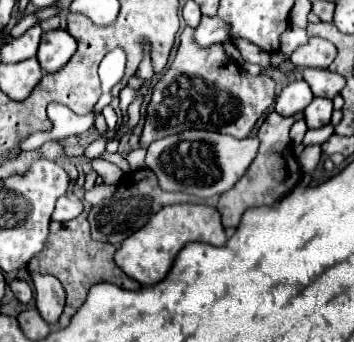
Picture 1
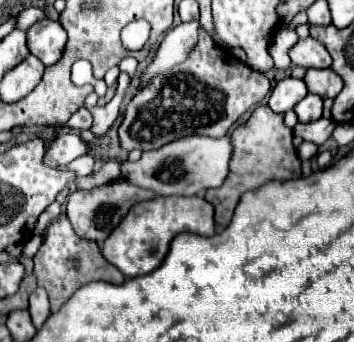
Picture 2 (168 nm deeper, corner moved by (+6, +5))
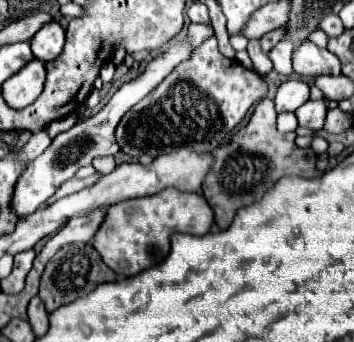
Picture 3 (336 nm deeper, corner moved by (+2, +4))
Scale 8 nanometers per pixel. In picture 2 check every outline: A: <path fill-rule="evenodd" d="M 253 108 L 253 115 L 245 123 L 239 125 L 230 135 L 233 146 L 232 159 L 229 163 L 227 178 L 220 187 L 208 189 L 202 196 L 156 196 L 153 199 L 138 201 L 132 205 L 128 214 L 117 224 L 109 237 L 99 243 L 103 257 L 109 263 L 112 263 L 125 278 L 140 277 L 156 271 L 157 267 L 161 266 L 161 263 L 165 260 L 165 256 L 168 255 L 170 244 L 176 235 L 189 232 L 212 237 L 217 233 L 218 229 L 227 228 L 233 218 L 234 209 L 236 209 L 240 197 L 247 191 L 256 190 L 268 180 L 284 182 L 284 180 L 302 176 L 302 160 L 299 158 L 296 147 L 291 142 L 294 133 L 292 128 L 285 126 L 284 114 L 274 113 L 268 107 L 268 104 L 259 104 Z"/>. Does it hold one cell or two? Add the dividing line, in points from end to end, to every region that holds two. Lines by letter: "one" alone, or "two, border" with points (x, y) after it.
A: two, border (203, 195), (213, 208), (213, 223), (217, 229)

